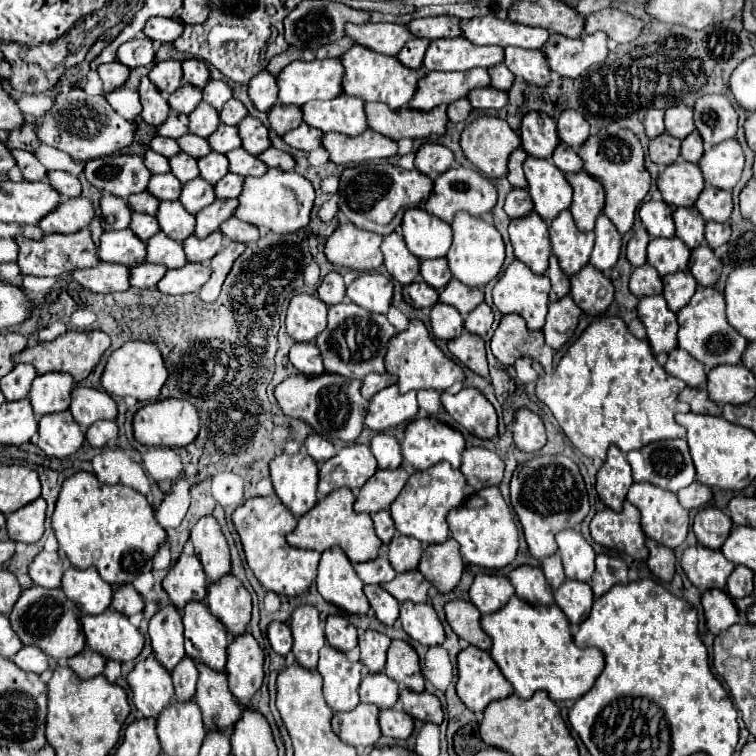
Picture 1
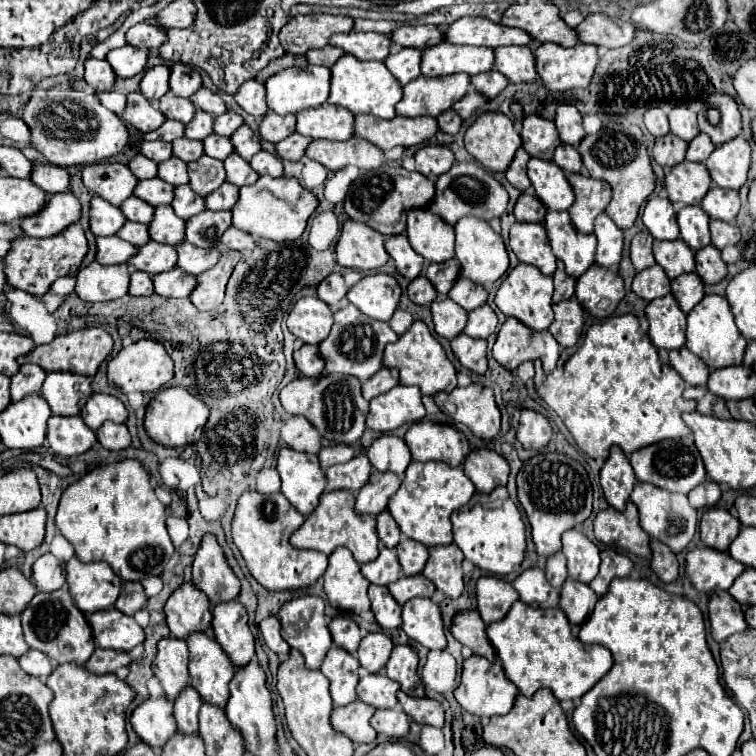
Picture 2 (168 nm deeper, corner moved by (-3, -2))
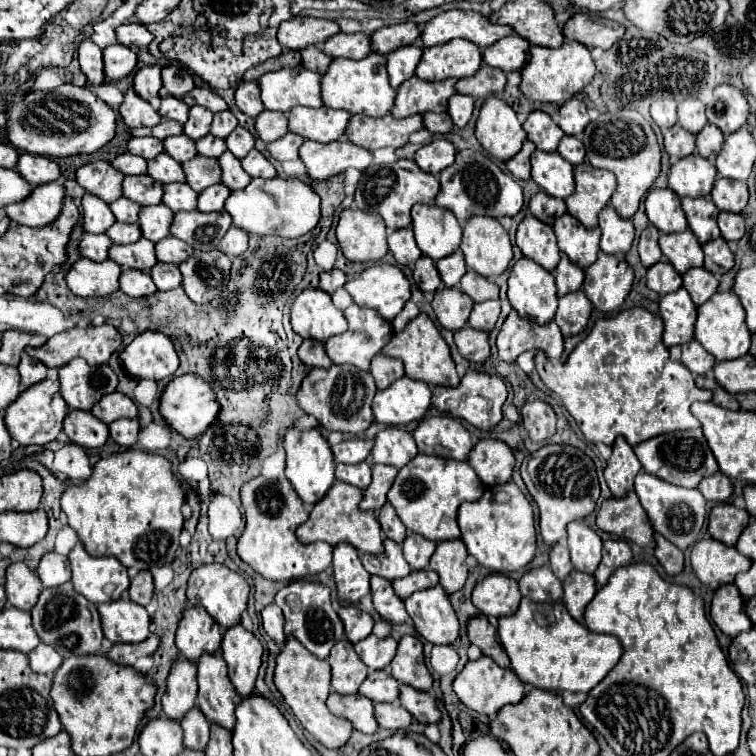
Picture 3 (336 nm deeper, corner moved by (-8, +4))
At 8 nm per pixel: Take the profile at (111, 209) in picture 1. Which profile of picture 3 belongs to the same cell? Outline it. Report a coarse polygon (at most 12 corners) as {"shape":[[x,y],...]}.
{"shape":[[84,194],[84,228],[102,234],[116,222],[110,206]]}

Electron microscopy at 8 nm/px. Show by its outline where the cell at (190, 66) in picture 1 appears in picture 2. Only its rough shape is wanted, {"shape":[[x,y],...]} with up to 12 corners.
{"shape":[[173,64],[169,88],[189,98],[201,88],[201,76],[187,64]]}

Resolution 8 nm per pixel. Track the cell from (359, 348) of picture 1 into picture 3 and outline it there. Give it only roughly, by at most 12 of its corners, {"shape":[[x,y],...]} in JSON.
{"shape":[[352,304],[348,330],[324,342],[334,364],[370,370],[392,338],[376,310]]}

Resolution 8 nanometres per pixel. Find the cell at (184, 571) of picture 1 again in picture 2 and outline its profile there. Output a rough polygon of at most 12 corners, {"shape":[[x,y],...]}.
{"shape":[[189,582],[165,604],[171,636],[211,630],[209,600]]}

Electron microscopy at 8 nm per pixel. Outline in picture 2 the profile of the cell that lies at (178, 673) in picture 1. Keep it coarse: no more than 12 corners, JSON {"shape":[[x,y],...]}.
{"shape":[[193,688],[175,700],[173,716],[181,734],[197,734],[199,706]]}

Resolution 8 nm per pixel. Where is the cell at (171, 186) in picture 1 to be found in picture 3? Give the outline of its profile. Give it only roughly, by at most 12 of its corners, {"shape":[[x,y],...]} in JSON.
{"shape":[[126,176],[124,196],[140,206],[162,202],[164,184]]}

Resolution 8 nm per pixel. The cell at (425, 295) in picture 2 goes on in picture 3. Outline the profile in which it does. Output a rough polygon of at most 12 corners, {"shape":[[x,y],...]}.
{"shape":[[422,256],[414,282],[424,294],[434,294],[442,280],[434,260]]}

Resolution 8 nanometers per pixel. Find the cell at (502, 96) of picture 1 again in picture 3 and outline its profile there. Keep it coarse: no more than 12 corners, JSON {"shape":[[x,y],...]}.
{"shape":[[454,94],[448,100],[448,114],[458,128],[468,124],[474,98]]}

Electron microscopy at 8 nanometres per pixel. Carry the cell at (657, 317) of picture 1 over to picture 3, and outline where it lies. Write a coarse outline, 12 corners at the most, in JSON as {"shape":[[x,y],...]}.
{"shape":[[684,288],[660,300],[664,344],[692,340],[696,304]]}

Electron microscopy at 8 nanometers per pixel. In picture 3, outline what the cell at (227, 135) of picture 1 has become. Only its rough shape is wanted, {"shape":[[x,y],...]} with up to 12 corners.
{"shape":[[212,134],[196,142],[202,156],[218,158],[226,152],[226,142]]}

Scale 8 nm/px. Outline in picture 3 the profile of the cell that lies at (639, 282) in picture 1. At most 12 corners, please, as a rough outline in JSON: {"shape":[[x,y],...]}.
{"shape":[[668,262],[648,268],[646,286],[668,294],[682,286],[682,276]]}

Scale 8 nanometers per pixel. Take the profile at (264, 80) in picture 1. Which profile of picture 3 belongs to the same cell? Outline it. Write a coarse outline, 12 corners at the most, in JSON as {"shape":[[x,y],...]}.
{"shape":[[242,82],[236,104],[256,118],[264,110],[256,82]]}

